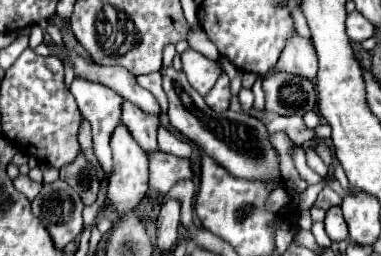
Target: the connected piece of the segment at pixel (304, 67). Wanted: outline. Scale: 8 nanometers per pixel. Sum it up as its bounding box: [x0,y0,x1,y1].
[266,34,318,80]

